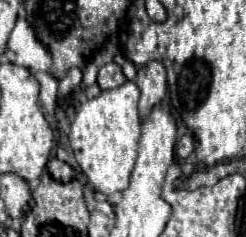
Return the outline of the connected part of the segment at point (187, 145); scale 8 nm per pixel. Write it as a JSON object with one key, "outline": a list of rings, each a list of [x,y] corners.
{"outline":[[[185,133],[185,135],[177,141],[177,145],[175,145],[175,153],[177,153],[177,157],[179,157],[179,159],[185,159],[185,157],[193,151],[193,147],[195,147],[193,135]]]}

